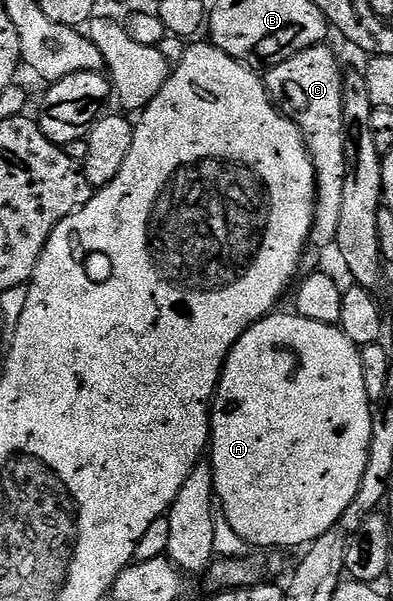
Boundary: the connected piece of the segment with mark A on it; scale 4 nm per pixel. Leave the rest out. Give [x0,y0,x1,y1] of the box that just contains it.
[209,313,374,548]

